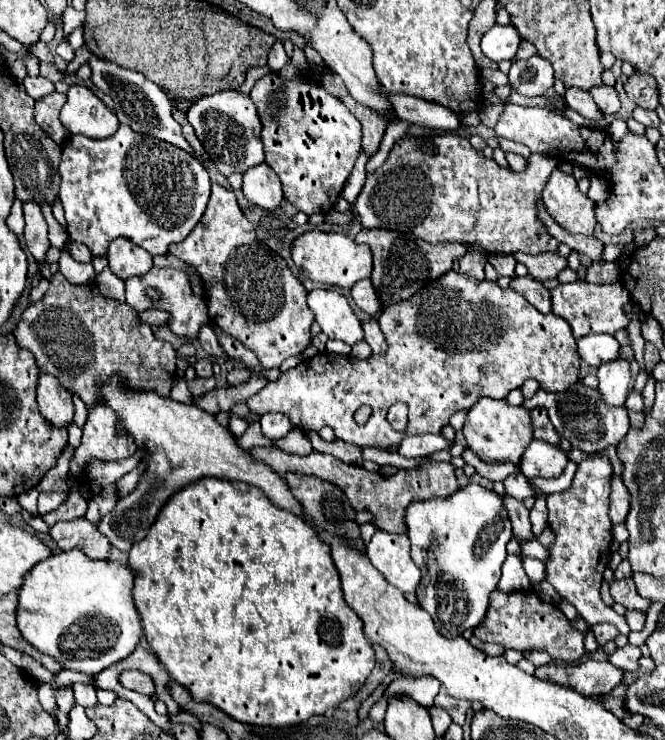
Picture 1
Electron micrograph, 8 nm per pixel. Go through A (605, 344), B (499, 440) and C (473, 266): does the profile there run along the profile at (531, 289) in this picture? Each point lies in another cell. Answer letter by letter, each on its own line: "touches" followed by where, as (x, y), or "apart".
A: apart
B: apart
C: apart

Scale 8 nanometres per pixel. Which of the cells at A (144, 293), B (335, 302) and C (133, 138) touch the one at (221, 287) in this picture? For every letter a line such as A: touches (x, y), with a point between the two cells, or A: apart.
A: touches (206, 307)
B: touches (309, 307)
C: touches (196, 224)

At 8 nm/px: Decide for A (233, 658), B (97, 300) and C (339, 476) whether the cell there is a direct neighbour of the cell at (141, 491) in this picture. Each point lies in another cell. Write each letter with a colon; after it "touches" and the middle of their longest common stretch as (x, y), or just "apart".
A: touches (221, 478)
B: touches (128, 385)
C: touches (267, 466)

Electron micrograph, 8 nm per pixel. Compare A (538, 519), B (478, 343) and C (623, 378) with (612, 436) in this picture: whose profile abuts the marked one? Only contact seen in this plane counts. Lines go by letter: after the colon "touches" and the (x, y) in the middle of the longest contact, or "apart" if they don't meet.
A: apart
B: touches (569, 387)
C: touches (605, 401)

